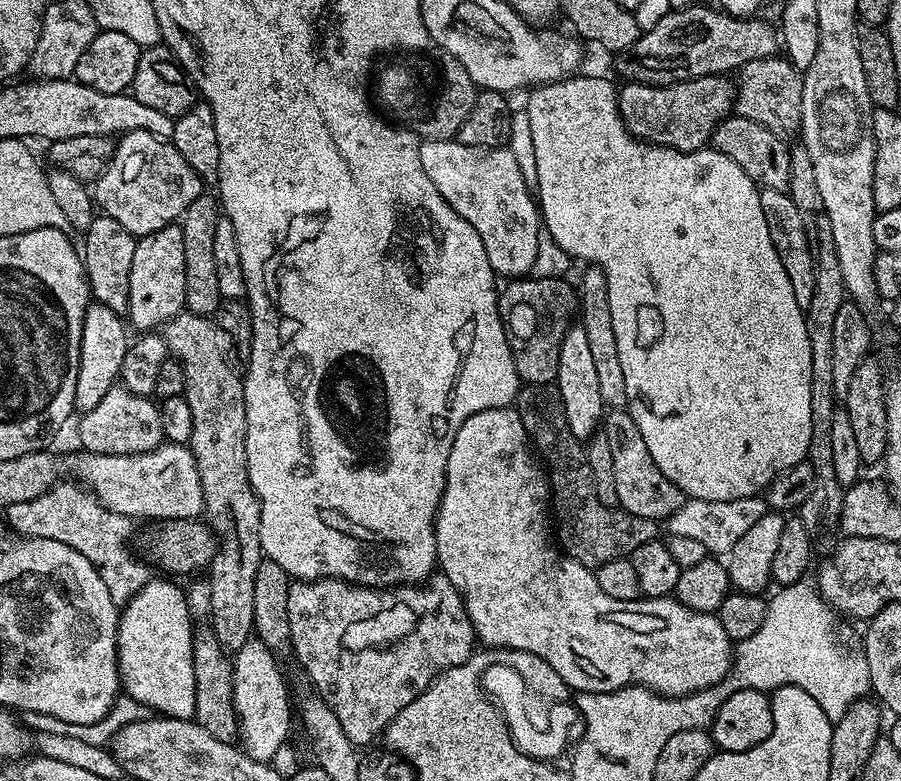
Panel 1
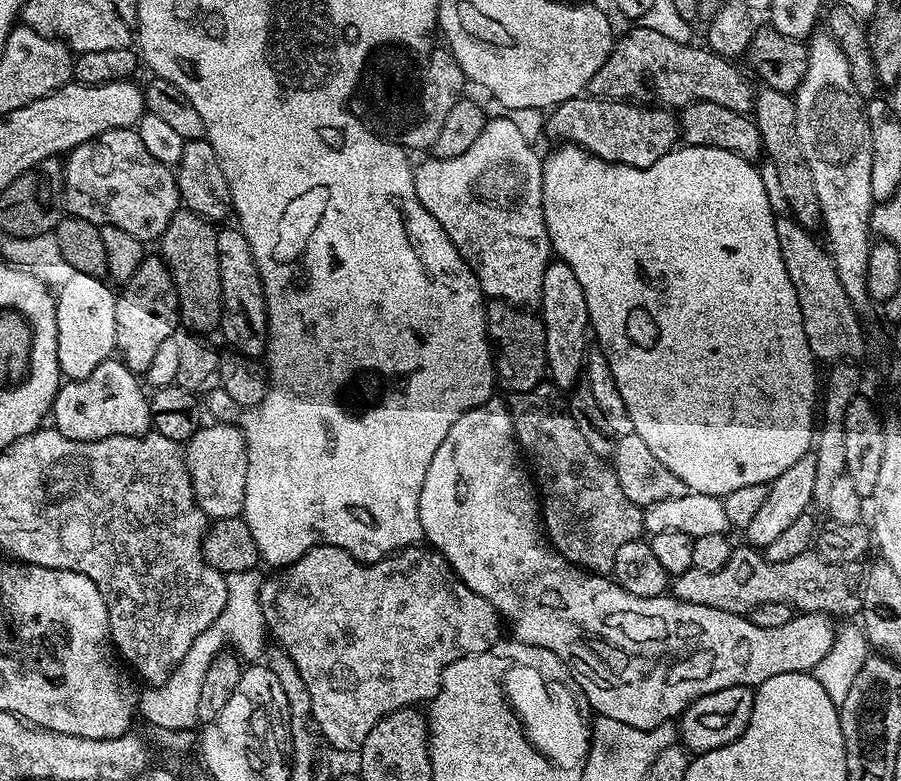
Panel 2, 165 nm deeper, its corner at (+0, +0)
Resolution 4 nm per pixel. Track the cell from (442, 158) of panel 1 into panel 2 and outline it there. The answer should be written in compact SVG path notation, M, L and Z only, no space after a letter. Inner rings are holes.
M500 114L496 121L491 121L490 134L492 130L492 144L479 142L474 146L470 146L470 150L458 154L458 158L446 158L438 160L435 158L427 158L421 164L415 165L414 171L414 190L418 194L418 202L422 202L422 206L434 216L438 218L438 222L442 226L442 230L446 230L446 234L450 238L450 242L454 242L454 246L460 252L465 262L470 266L470 270L476 275L477 282L480 283L480 290L485 297L492 300L504 300L513 306L536 306L540 303L540 291L542 290L542 274L546 274L546 266L550 262L553 255L552 243L548 240L548 231L546 230L546 222L544 221L544 211L542 210L542 170L544 165L541 157L536 157L533 145L526 138L522 138L522 133L518 131L518 126L514 126L514 122L508 120L507 115Z

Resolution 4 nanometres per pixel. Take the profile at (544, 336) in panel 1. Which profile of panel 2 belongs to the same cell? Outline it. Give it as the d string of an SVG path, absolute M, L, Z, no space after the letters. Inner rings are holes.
M492 300L487 305L486 315L488 318L488 339L494 342L495 351L498 355L494 360L494 376L504 388L509 388L509 393L529 392L537 388L545 379L548 359L546 358L546 334L544 333L544 321L539 315L532 316L528 310L521 310L504 300Z

